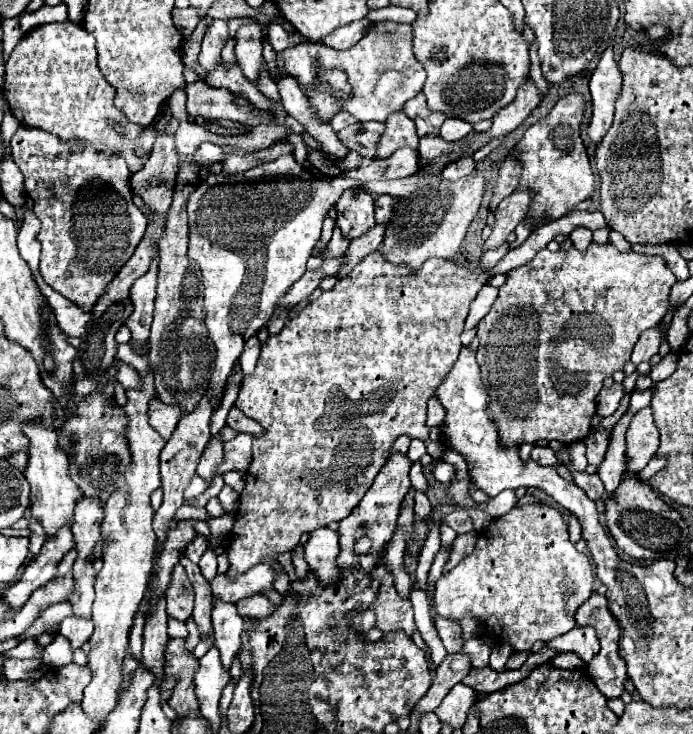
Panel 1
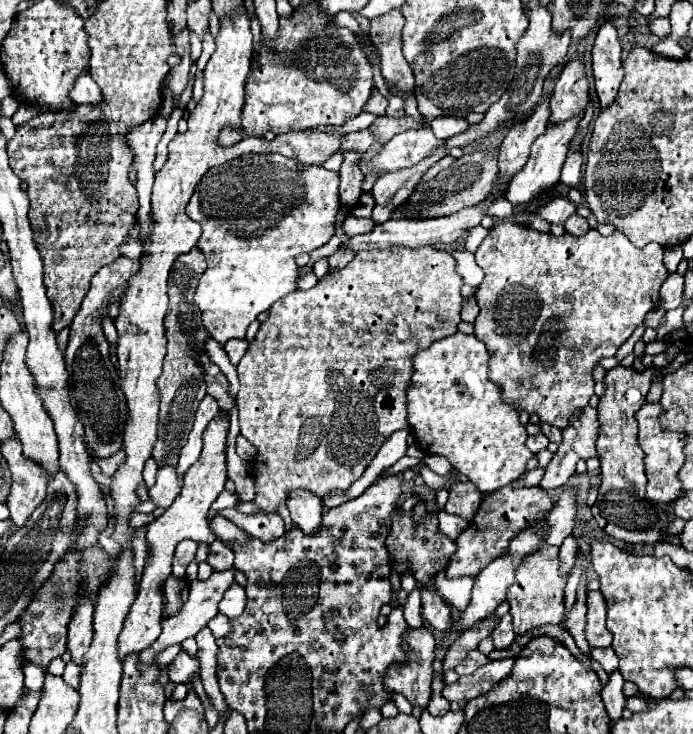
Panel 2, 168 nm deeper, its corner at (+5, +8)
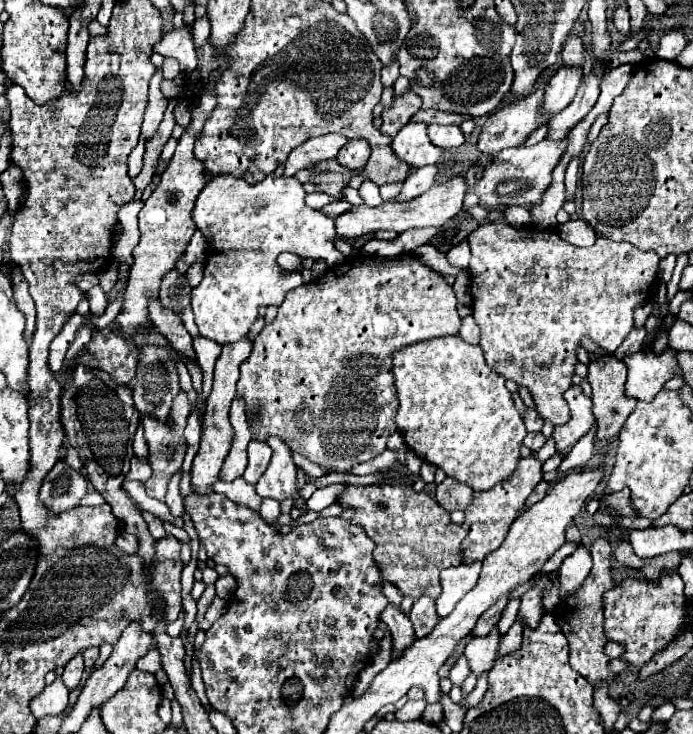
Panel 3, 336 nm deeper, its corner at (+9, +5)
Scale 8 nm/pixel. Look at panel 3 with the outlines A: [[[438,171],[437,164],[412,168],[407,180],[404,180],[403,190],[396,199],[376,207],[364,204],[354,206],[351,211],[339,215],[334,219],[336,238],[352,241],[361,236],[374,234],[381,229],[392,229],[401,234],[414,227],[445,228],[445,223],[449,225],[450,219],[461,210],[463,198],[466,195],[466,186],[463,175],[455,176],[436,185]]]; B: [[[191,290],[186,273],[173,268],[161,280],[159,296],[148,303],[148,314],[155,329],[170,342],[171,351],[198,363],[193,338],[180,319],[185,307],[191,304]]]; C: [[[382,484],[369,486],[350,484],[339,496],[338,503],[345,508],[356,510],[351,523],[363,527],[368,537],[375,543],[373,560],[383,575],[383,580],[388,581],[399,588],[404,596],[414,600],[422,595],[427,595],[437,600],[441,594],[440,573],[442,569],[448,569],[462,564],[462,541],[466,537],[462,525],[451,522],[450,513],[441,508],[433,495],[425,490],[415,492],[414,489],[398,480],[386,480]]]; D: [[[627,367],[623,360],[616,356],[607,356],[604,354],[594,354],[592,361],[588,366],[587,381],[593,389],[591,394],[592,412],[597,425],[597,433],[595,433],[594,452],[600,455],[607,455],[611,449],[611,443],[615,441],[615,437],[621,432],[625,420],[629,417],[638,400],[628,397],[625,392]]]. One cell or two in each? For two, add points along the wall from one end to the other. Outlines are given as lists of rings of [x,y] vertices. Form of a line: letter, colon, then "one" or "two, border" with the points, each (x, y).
A: two, border (434, 184), (413, 198), (393, 201)
B: two, border (157, 296), (164, 307), (168, 307), (180, 317)
C: one
D: one

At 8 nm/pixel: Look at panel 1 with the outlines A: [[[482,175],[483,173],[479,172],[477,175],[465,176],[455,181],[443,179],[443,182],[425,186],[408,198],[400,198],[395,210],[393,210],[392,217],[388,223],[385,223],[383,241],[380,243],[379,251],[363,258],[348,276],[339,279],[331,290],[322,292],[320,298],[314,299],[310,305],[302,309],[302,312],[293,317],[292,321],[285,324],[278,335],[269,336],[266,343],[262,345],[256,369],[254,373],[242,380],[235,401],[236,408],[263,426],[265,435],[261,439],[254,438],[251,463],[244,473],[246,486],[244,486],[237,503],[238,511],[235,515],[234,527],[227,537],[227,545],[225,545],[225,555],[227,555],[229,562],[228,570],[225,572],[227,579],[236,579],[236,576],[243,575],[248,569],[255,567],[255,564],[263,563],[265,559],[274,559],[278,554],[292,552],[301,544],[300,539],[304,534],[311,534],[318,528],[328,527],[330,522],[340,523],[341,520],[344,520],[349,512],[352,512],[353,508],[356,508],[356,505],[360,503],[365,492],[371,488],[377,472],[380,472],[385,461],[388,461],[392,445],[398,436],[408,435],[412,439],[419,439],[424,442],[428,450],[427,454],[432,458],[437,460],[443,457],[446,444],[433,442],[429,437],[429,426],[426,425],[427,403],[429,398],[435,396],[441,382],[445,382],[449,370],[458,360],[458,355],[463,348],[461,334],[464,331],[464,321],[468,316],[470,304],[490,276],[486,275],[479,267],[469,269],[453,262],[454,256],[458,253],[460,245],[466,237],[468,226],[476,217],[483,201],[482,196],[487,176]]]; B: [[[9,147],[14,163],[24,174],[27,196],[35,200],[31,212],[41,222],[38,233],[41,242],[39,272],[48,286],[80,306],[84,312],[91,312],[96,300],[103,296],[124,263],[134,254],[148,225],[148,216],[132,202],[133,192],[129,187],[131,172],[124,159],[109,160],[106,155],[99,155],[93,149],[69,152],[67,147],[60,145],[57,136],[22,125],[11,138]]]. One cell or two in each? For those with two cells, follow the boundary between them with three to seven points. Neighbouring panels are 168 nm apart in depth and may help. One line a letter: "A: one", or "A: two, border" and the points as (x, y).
A: two, border (379, 250), (388, 261), (403, 264), (412, 271), (418, 270), (430, 258), (452, 261)
B: one

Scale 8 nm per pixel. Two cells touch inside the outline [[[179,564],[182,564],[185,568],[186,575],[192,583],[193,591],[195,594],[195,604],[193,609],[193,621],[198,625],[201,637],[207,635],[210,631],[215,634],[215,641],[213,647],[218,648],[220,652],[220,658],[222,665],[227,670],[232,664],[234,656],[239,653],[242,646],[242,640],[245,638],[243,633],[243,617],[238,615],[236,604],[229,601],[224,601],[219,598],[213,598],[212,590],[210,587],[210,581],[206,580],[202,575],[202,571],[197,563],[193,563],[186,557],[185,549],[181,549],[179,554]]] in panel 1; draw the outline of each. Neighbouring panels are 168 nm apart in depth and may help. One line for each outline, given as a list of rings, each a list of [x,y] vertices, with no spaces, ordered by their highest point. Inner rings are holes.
[[[181,549],[179,554],[179,564],[185,568],[186,575],[192,583],[195,594],[195,604],[193,609],[193,621],[198,625],[201,637],[213,631],[211,624],[211,611],[213,608],[213,596],[210,581],[202,575],[202,571],[197,563],[193,563],[186,557],[185,549]]]
[[[214,598],[211,624],[215,634],[213,647],[218,648],[222,665],[228,670],[234,656],[239,653],[242,640],[245,638],[243,617],[238,615],[235,603]]]

